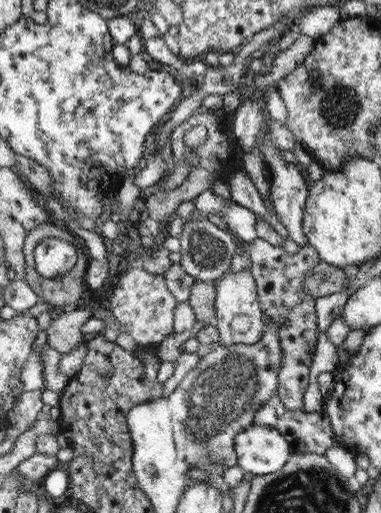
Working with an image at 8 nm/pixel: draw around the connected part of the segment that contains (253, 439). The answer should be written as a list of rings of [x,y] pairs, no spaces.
[[[251,424],[235,440],[238,466],[256,476],[281,471],[291,456],[293,446],[274,427]]]

